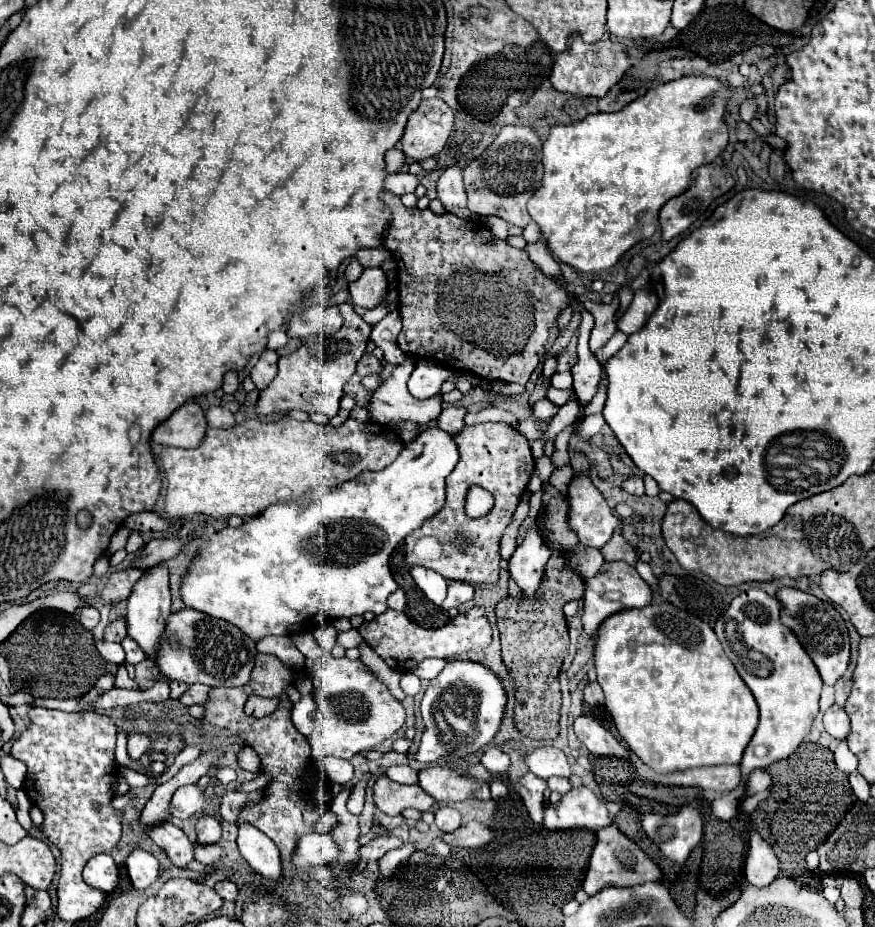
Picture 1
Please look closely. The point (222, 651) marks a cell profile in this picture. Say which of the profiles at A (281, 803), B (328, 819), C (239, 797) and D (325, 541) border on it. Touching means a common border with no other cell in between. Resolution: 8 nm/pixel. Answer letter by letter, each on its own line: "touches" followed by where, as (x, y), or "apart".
A: touches (239, 685)
B: apart
C: apart
D: touches (224, 620)

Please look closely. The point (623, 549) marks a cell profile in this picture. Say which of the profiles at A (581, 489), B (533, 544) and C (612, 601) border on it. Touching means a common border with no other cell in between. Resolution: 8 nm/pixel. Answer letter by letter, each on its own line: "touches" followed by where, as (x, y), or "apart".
A: touches (608, 539)
B: apart
C: touches (620, 561)

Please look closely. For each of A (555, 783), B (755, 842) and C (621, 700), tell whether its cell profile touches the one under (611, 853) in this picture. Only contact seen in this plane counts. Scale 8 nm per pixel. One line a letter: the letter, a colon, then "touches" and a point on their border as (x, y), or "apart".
A: apart
B: apart
C: apart

